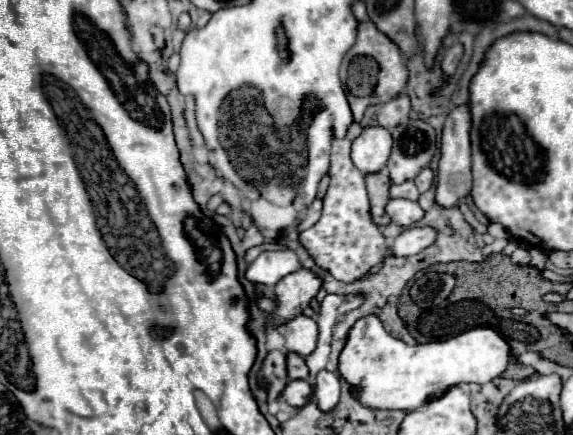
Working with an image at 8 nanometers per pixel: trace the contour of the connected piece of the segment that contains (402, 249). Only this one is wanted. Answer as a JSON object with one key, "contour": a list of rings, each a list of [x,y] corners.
{"contour":[[[422,226],[408,228],[398,238],[394,238],[394,242],[390,246],[390,254],[398,256],[398,258],[412,256],[412,254],[418,254],[420,250],[424,250],[426,246],[430,246],[432,242],[434,242],[434,230],[422,228]]]}

